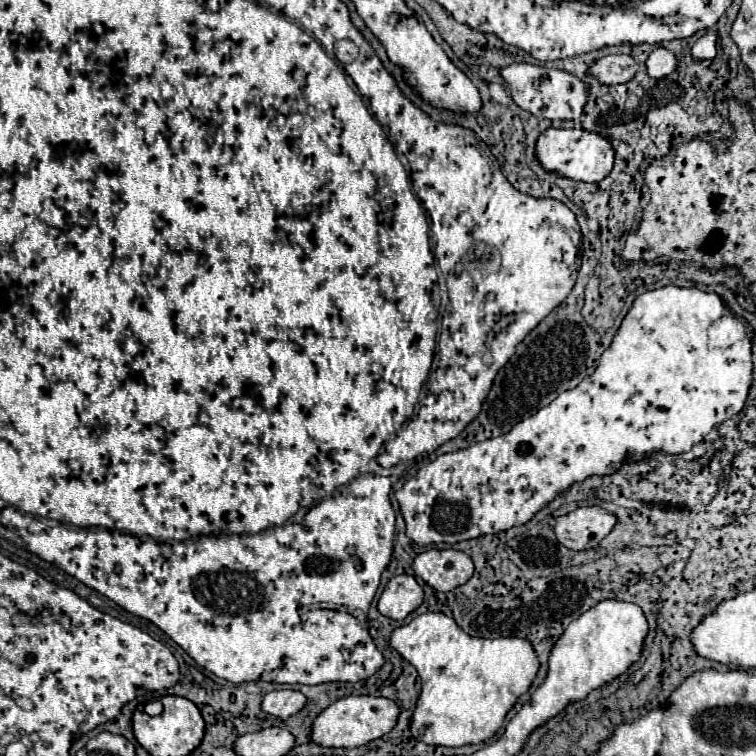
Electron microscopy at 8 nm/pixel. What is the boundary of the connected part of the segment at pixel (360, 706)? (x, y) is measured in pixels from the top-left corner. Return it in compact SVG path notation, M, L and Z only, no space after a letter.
M345 696L317 716L317 720L313 722L311 742L321 744L321 746L331 746L331 748L363 746L371 740L377 740L377 738L389 734L395 728L397 718L399 718L399 706L389 698Z

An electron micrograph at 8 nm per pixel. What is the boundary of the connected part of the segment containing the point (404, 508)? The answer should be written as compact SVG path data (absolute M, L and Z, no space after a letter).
M671 284L639 294L623 318L611 346L601 354L595 372L583 378L579 386L565 390L549 406L517 422L507 434L451 454L441 454L405 482L395 496L407 524L407 536L419 546L429 546L497 534L527 524L543 506L567 492L575 482L583 482L591 476L615 474L617 468L611 464L639 462L651 452L671 456L689 452L721 422L735 418L749 396L753 380L753 330L727 348L711 348L709 344L707 330L713 322L729 314L733 312L717 294L703 292L695 286L679 288Z

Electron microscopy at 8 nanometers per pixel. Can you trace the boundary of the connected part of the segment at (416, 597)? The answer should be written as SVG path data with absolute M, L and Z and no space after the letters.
M395 576L379 598L379 612L393 620L405 620L423 604L423 588L413 576Z

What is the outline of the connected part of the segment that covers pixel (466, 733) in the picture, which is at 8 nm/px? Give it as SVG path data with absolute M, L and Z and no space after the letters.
M441 612L421 614L407 626L397 628L391 644L407 662L417 668L419 676L423 678L423 690L411 720L411 734L413 738L433 746L465 746L489 740L503 726L503 720L515 706L517 698L531 688L541 666L531 642L525 638L473 638L463 632L451 616Z

